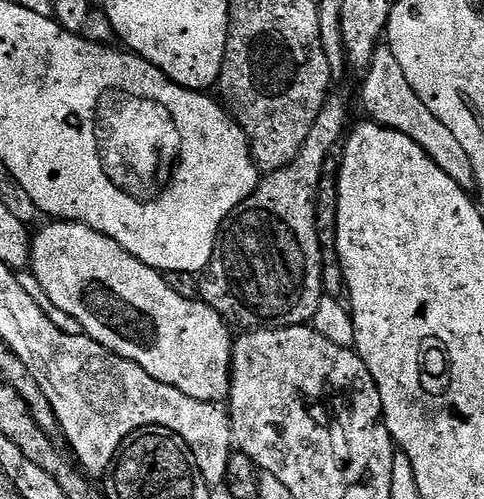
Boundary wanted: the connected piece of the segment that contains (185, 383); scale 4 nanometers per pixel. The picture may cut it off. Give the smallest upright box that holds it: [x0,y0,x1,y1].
[29,220,232,404]

